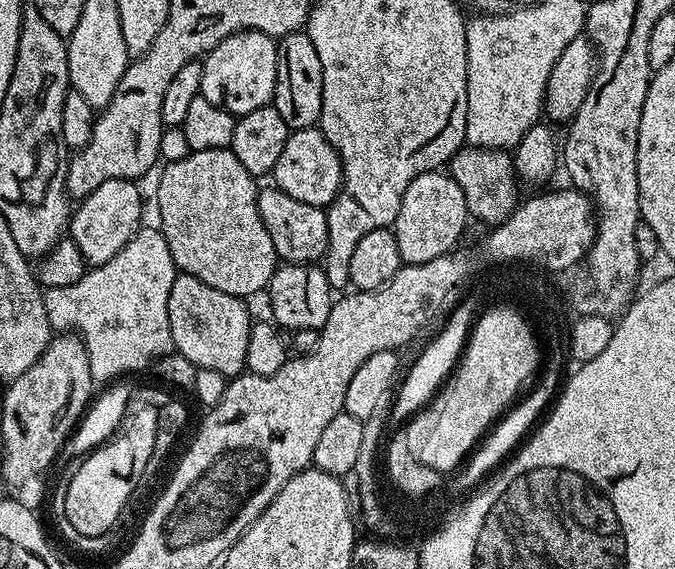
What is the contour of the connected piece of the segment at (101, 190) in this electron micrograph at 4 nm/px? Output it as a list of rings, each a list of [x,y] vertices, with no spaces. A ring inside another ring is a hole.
[[[107,180],[94,190],[94,194],[75,205],[66,232],[74,246],[82,250],[85,265],[110,262],[110,258],[114,258],[114,254],[118,254],[118,250],[122,250],[141,228],[144,200],[140,197],[140,186],[134,180]]]

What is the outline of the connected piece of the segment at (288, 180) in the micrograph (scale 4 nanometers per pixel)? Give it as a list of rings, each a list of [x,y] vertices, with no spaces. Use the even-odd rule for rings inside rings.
[[[319,127],[297,128],[289,131],[286,146],[282,146],[282,154],[270,173],[275,187],[281,188],[290,198],[298,198],[298,202],[306,202],[310,206],[327,209],[333,198],[340,193],[340,185],[344,182],[340,155],[326,142]]]

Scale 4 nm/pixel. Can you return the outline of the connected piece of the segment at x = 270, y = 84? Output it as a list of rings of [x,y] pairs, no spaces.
[[[235,32],[203,57],[200,95],[239,118],[250,110],[269,107],[276,95],[277,41],[261,32]]]

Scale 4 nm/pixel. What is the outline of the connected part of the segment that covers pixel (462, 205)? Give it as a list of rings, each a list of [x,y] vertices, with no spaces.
[[[447,171],[418,174],[418,178],[406,186],[406,194],[402,194],[402,206],[398,206],[398,218],[394,225],[401,261],[404,264],[421,264],[449,255],[468,222],[470,215],[466,196]]]

